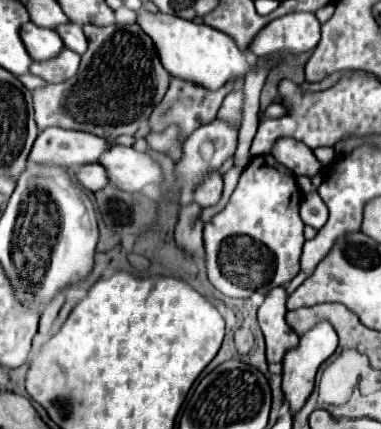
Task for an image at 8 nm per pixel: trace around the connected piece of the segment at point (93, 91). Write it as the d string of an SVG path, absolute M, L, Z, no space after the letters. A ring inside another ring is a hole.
M137 24L131 26L83 26L87 36L87 52L81 54L79 70L73 78L61 84L47 84L33 90L35 122L39 130L47 126L59 126L67 130L91 132L107 142L115 142L117 136L133 136L141 122L151 114L153 104L161 102L169 86L169 72L161 66L155 46L149 36L139 30Z

